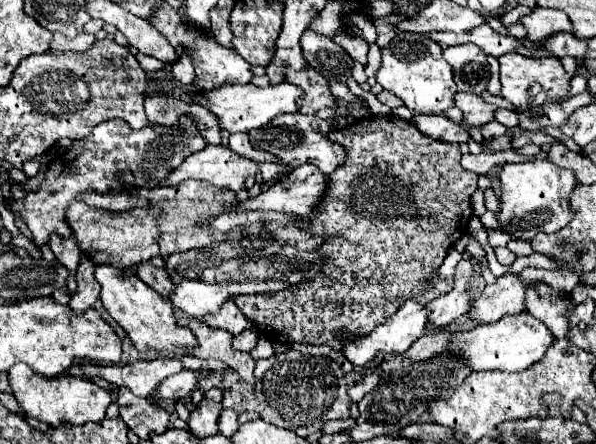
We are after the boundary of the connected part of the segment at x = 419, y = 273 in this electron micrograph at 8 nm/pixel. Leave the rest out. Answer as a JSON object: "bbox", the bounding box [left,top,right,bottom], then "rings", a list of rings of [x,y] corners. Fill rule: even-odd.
{"bbox":[232,115,478,351],"rings":[[[368,115],[360,121],[354,121],[352,125],[344,127],[344,129],[334,129],[328,133],[328,139],[332,143],[338,143],[346,149],[346,159],[344,159],[344,165],[338,167],[334,173],[328,175],[326,179],[326,191],[320,199],[320,203],[314,207],[314,211],[304,219],[304,217],[298,217],[294,215],[294,221],[296,223],[302,223],[306,221],[308,223],[308,229],[314,237],[322,237],[324,243],[316,249],[316,253],[320,257],[326,257],[326,265],[320,269],[320,273],[310,279],[310,281],[304,281],[300,285],[290,285],[286,287],[284,291],[274,291],[274,293],[264,293],[264,295],[258,295],[258,293],[246,293],[246,295],[238,295],[238,297],[232,297],[234,303],[238,305],[238,309],[246,315],[248,321],[252,321],[252,325],[262,331],[270,341],[274,343],[310,343],[310,345],[330,345],[332,349],[340,351],[340,345],[336,345],[336,341],[332,341],[332,329],[340,329],[340,325],[352,325],[352,329],[372,329],[372,325],[376,325],[376,321],[382,321],[384,317],[388,317],[388,313],[394,313],[404,301],[408,299],[414,299],[416,303],[430,303],[432,299],[440,297],[440,295],[446,295],[448,291],[451,291],[454,286],[454,279],[444,279],[438,275],[438,269],[446,257],[446,251],[468,231],[468,221],[472,217],[472,205],[470,205],[470,197],[472,193],[476,191],[476,183],[478,183],[478,175],[472,173],[472,171],[466,171],[462,165],[460,165],[460,149],[456,143],[446,143],[446,141],[434,141],[432,137],[420,133],[416,129],[416,125],[412,121],[404,121],[400,117],[394,117],[394,115]],[[260,301],[268,301],[266,309],[262,307],[260,309]]]}

